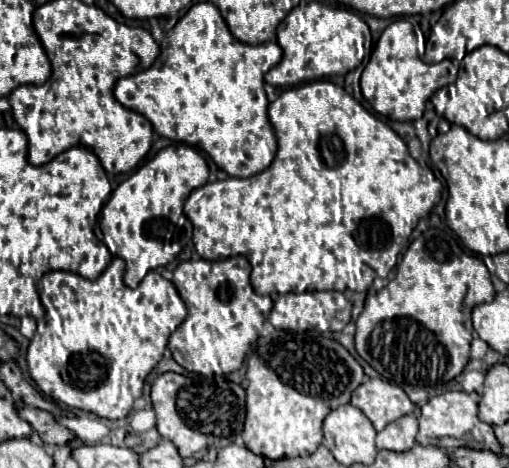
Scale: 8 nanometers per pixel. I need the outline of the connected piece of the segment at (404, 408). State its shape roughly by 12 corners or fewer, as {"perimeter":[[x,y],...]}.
{"perimeter":[[369,378],[352,393],[358,407],[382,431],[412,413],[400,385]]}

